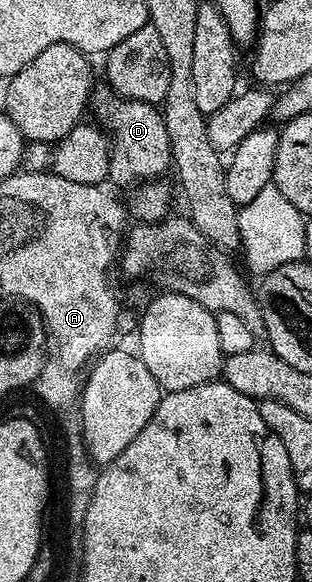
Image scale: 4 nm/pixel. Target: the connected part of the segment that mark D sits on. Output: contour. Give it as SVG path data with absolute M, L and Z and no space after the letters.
M118 98L115 101L107 106L104 123L105 131L112 137L109 179L118 184L134 184L137 180L154 182L164 177L166 171L171 171L172 157L168 126L161 111L153 104L136 100Z

